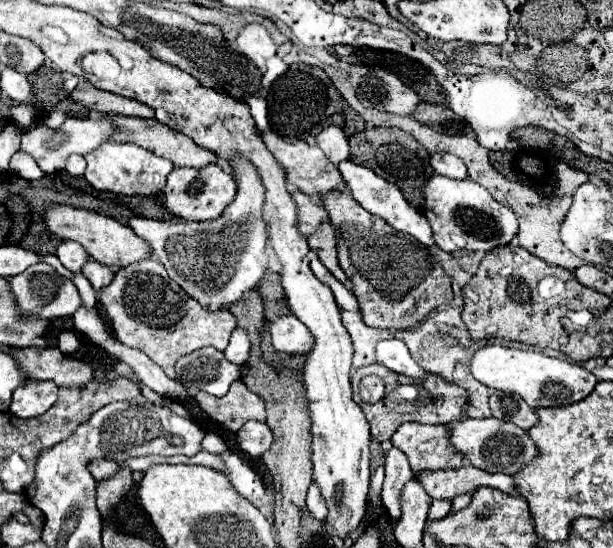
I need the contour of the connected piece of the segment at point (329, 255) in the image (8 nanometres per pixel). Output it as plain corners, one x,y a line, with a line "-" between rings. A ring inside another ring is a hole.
323,222
319,226
319,230
311,236
307,236
307,244
309,248
319,256
321,264
341,282
345,284
347,288
351,288
351,282
347,280
347,276
343,274
343,270
339,268
339,262
337,262
337,248
335,248
335,232
333,232
333,226
327,222

